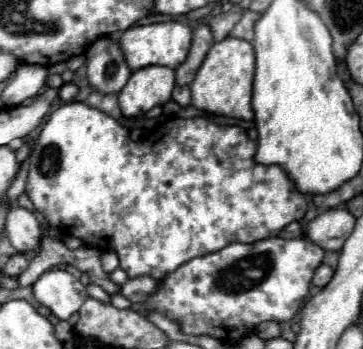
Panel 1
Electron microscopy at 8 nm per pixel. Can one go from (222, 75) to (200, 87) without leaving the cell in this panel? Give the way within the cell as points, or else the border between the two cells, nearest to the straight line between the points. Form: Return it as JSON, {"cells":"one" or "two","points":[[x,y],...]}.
{"cells":"one","points":[[212,85]]}

